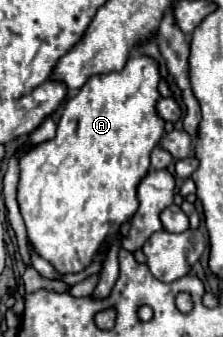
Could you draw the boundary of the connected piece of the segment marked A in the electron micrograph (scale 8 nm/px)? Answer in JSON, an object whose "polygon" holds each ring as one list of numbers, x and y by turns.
{"polygon":[[133,55,125,69,123,71,113,71,113,73,103,73,103,75,93,75,81,89,75,97,71,97,65,107,63,107,63,113,61,113,61,119,57,123,57,135,55,139,51,141,45,141,45,143,39,143,37,149,25,153,21,157,21,173,19,173,19,185,17,185,17,203,19,203,19,211,21,211,21,217,25,221,25,227,27,227,27,237,29,237,29,243,33,247,33,251,37,255,41,255,43,259,47,259,59,273,79,273,83,271,85,267,91,265,93,257,99,253,101,249,101,243,111,235,111,233,117,233,119,227,123,223,127,223,137,207,139,207,139,201,135,199,135,191,137,191,137,185,139,181,147,175,149,171,149,155,153,151,153,147,159,143,161,135,163,135,163,119,159,119,159,115,155,115,155,103,159,99,159,91,157,91,157,85,159,85,159,69,157,69,157,63,151,59,151,57,145,57,145,55]]}

